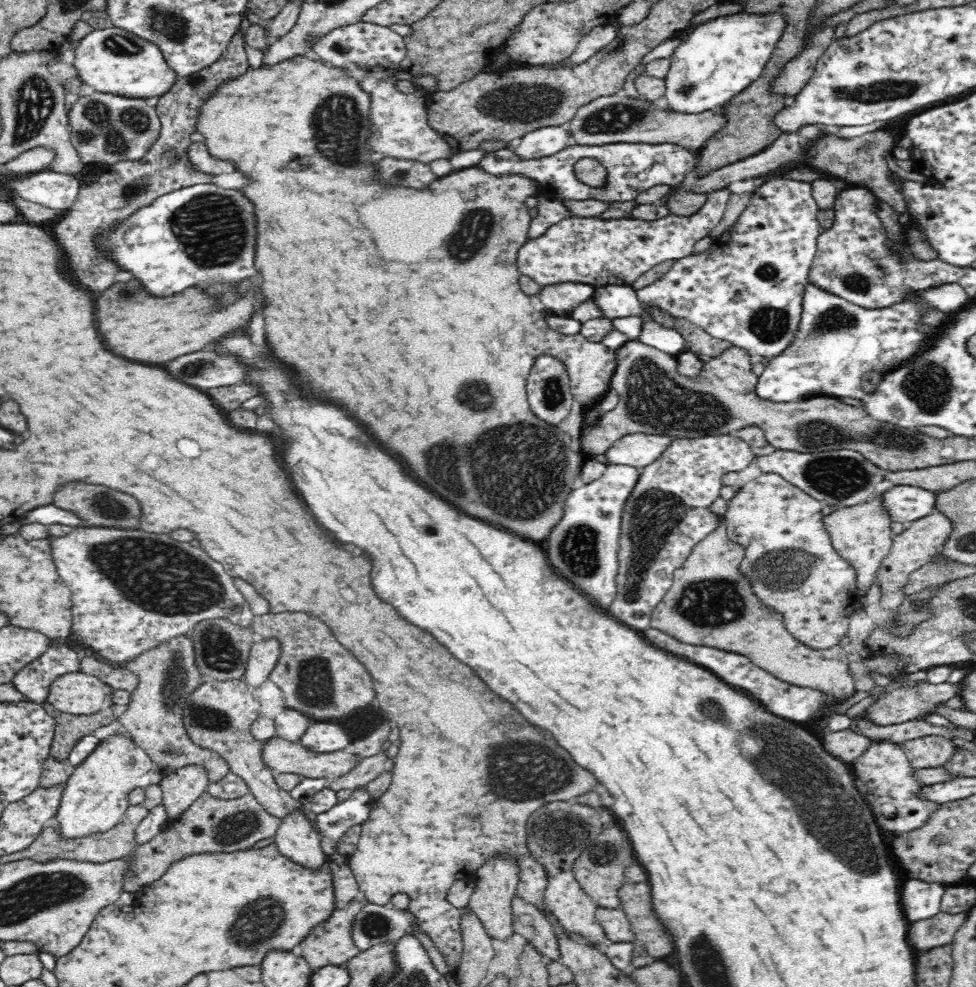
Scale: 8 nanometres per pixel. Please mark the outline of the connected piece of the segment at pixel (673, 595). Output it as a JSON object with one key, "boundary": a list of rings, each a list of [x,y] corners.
{"boundary":[[[722,521],[721,524],[718,524],[718,526],[716,526],[716,528],[714,528],[714,530],[708,536],[706,536],[705,539],[702,539],[694,547],[694,550],[683,562],[683,565],[673,572],[673,585],[664,595],[664,598],[661,600],[661,602],[657,604],[657,607],[652,611],[652,622],[650,622],[650,626],[652,626],[652,628],[658,628],[658,630],[662,630],[662,632],[664,632],[664,634],[668,634],[668,636],[674,636],[676,640],[680,640],[680,642],[684,642],[684,644],[709,646],[715,649],[722,648],[722,650],[726,650],[726,652],[738,652],[738,654],[748,657],[755,666],[766,670],[769,674],[772,674],[774,677],[782,680],[783,682],[798,686],[800,688],[812,688],[813,690],[821,691],[836,702],[846,702],[846,700],[856,694],[856,686],[854,679],[852,679],[852,674],[850,673],[851,664],[848,661],[848,656],[846,655],[844,648],[842,648],[842,646],[836,645],[829,649],[814,650],[794,639],[794,637],[788,633],[788,631],[786,631],[786,627],[784,627],[784,621],[782,621],[782,615],[780,615],[780,613],[768,613],[768,609],[766,609],[766,607],[760,603],[758,597],[752,593],[752,589],[750,589],[750,581],[748,581],[748,579],[746,579],[746,577],[740,573],[740,565],[738,564],[742,562],[743,558],[744,547],[734,543],[734,541],[730,541],[730,539],[726,537],[726,525]]]}

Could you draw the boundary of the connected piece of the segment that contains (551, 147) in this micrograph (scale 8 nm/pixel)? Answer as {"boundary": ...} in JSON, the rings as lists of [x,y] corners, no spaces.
{"boundary":[[[560,126],[542,127],[526,133],[515,142],[514,153],[524,160],[552,156],[571,144],[570,133]]]}

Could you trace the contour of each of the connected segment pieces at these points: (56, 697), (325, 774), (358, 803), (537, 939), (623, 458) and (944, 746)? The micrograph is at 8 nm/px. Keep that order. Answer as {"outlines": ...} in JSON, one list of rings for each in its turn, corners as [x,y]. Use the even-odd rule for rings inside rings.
{"outlines":[[[[72,672],[54,680],[48,703],[66,714],[98,714],[106,706],[107,690],[106,684],[96,676]]],[[[279,737],[268,740],[268,742],[263,744],[262,758],[267,768],[273,770],[274,773],[294,773],[303,777],[313,779],[323,778],[330,781],[353,771],[353,768],[361,759],[359,755],[344,750],[327,753],[312,752],[299,742],[286,741]]],[[[357,788],[349,800],[339,802],[327,812],[316,815],[316,824],[325,854],[336,852],[333,845],[340,840],[340,836],[354,825],[361,825],[371,814],[374,799],[364,789]]],[[[517,895],[512,898],[510,907],[512,907],[513,932],[526,938],[528,943],[542,956],[547,956],[550,961],[558,960],[560,951],[556,935],[540,909]]],[[[636,433],[623,436],[606,452],[608,463],[643,468],[653,464],[670,446],[674,437],[654,433]]],[[[922,736],[901,744],[916,769],[942,767],[953,759],[954,745],[942,736]]]]}

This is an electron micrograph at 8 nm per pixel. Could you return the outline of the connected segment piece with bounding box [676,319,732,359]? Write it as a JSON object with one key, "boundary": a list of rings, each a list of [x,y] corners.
{"boundary":[[[676,319],[676,330],[684,337],[685,350],[693,352],[705,359],[720,356],[732,343],[715,339],[704,329],[695,327],[688,320]]]}

